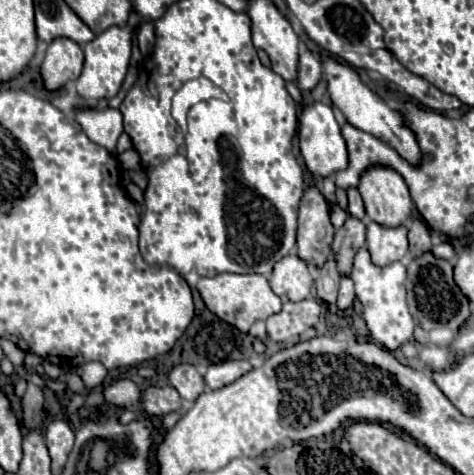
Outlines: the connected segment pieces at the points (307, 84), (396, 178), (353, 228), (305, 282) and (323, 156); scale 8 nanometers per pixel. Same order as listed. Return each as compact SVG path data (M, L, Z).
M300 43L300 59L298 59L298 79L296 85L300 91L312 91L322 77L322 65L320 59L304 45Z
M372 165L362 173L358 191L364 199L366 213L386 227L402 225L414 209L404 177L384 165Z
M348 217L346 223L336 231L334 243L332 243L334 259L336 259L342 275L350 273L352 257L354 257L356 249L362 245L366 245L366 225L356 217Z
M286 255L280 259L270 275L272 291L288 301L302 301L312 293L314 279L310 277L308 263L298 255Z
M314 101L308 107L304 107L302 115L300 115L298 137L300 137L300 153L302 153L304 161L306 161L306 167L312 173L328 177L328 175L332 175L332 173L336 173L336 171L340 171L340 169L344 169L348 165L346 143L344 143L344 137L340 133L340 125L338 125L330 105Z

